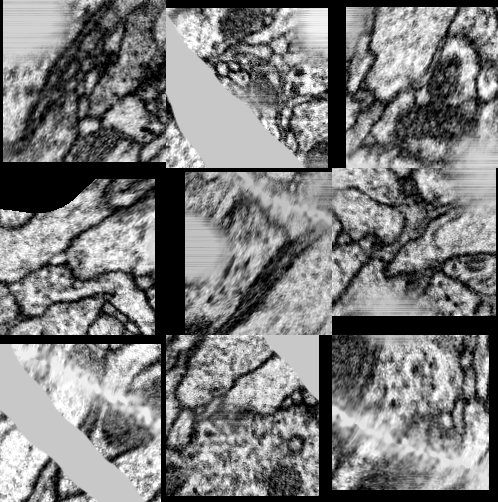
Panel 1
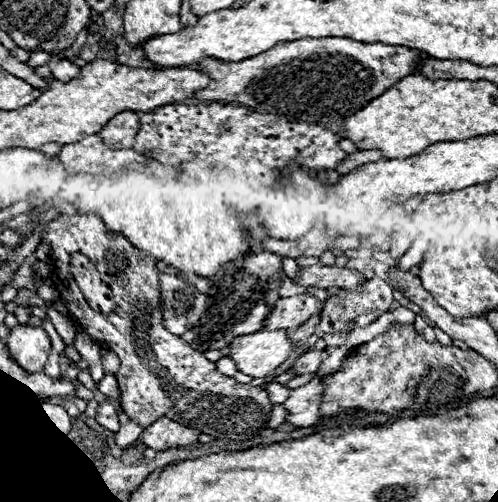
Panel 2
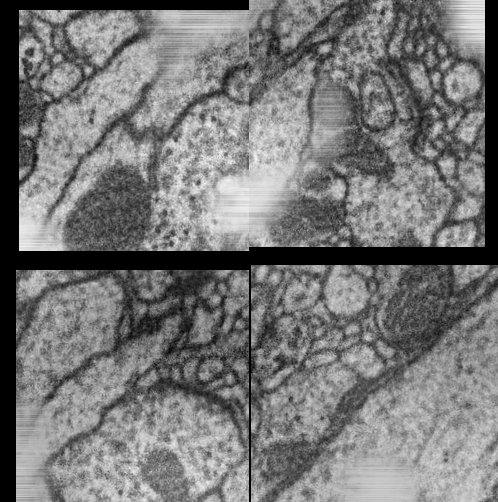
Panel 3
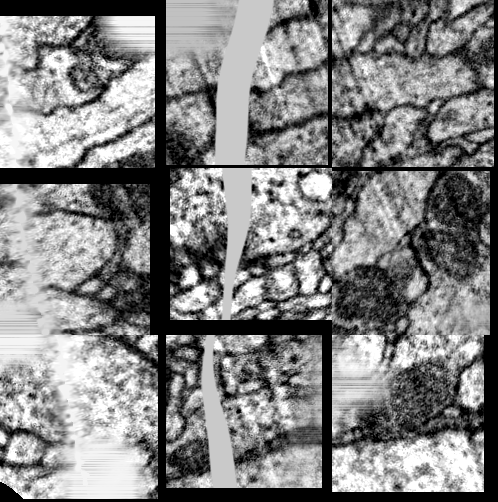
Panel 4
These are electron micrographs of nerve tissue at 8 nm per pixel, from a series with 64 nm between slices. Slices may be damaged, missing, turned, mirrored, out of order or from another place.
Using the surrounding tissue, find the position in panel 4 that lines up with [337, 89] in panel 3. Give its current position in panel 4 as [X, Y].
[467, 192]

